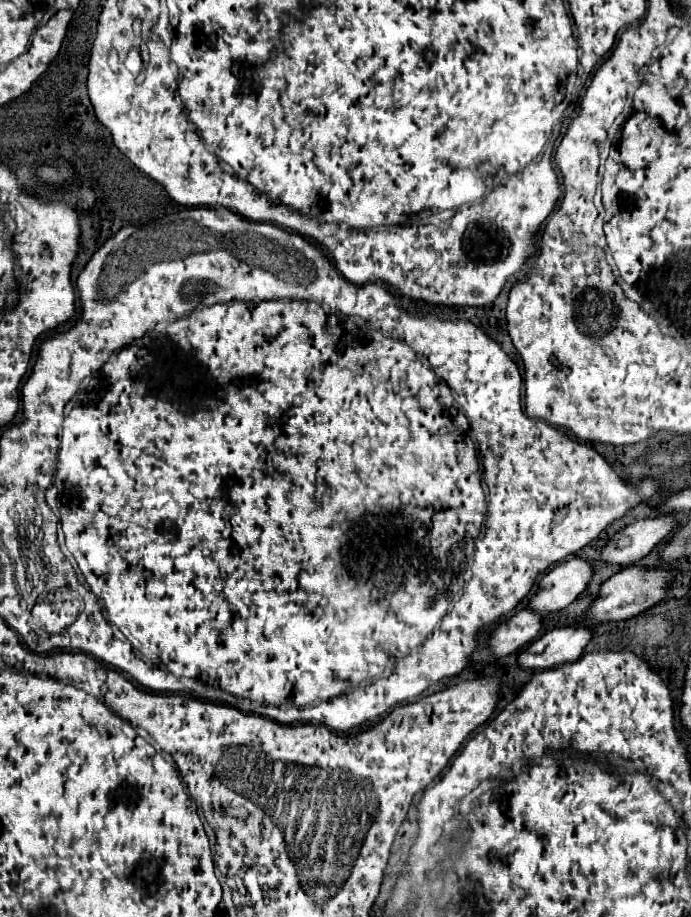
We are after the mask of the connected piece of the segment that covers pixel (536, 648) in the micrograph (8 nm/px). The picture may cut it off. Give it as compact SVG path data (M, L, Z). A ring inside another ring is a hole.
M585 626L553 628L551 632L533 640L525 650L521 650L517 664L523 670L547 670L565 662L573 662L583 654L591 634L593 630Z

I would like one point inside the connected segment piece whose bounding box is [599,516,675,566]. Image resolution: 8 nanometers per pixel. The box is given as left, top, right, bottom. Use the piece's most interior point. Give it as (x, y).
(638, 539)

